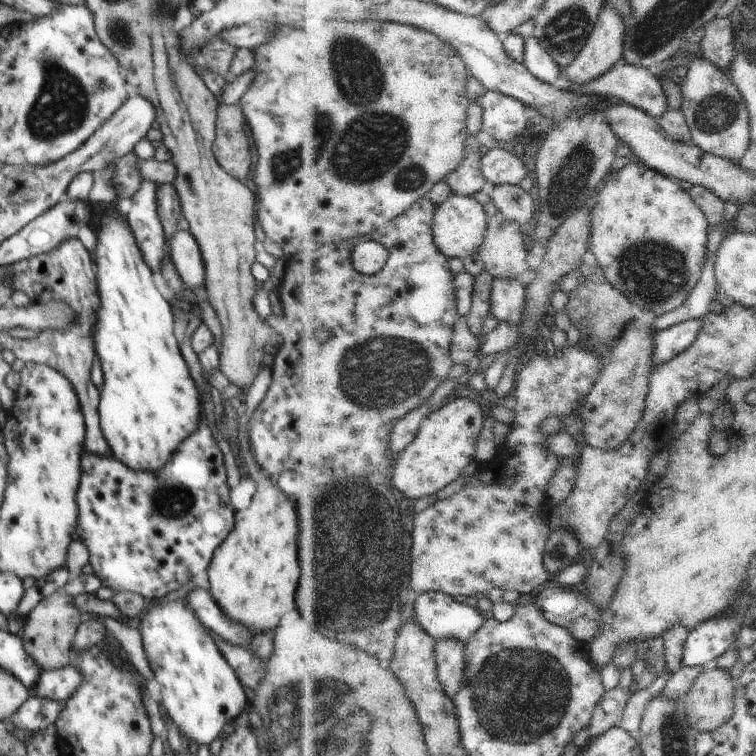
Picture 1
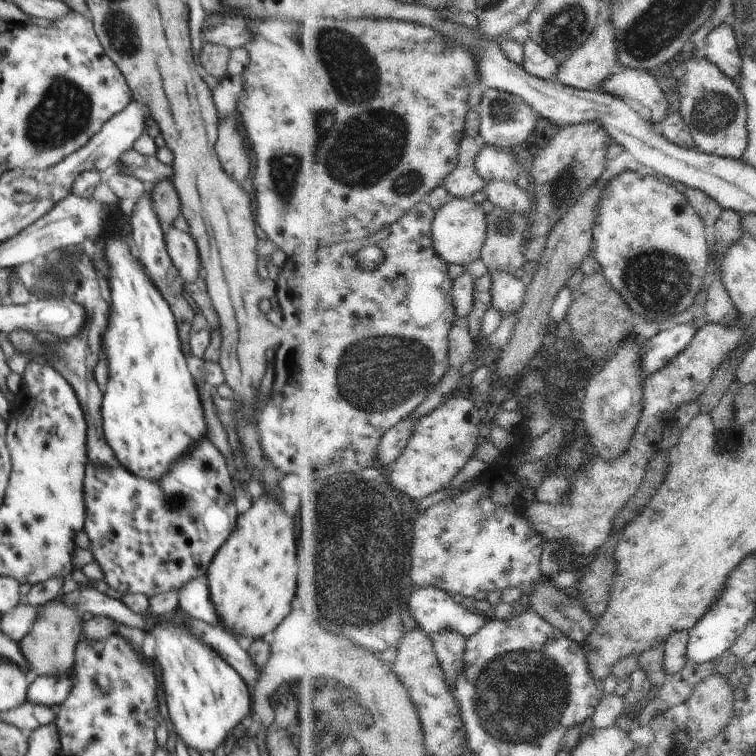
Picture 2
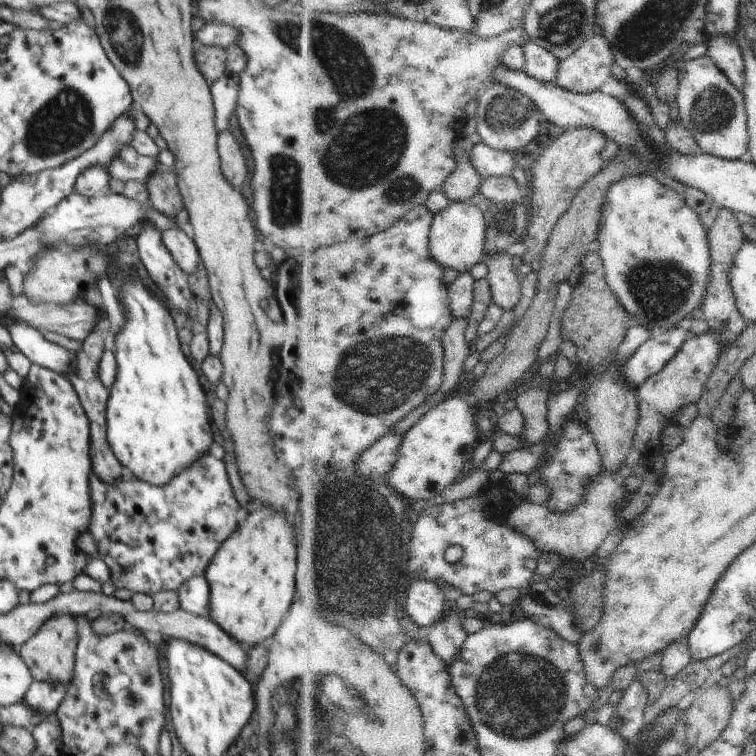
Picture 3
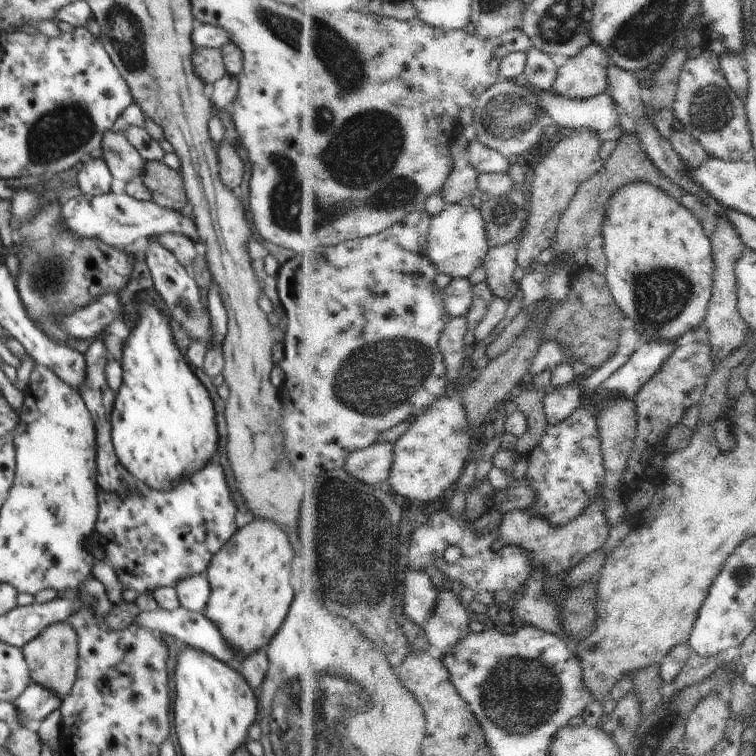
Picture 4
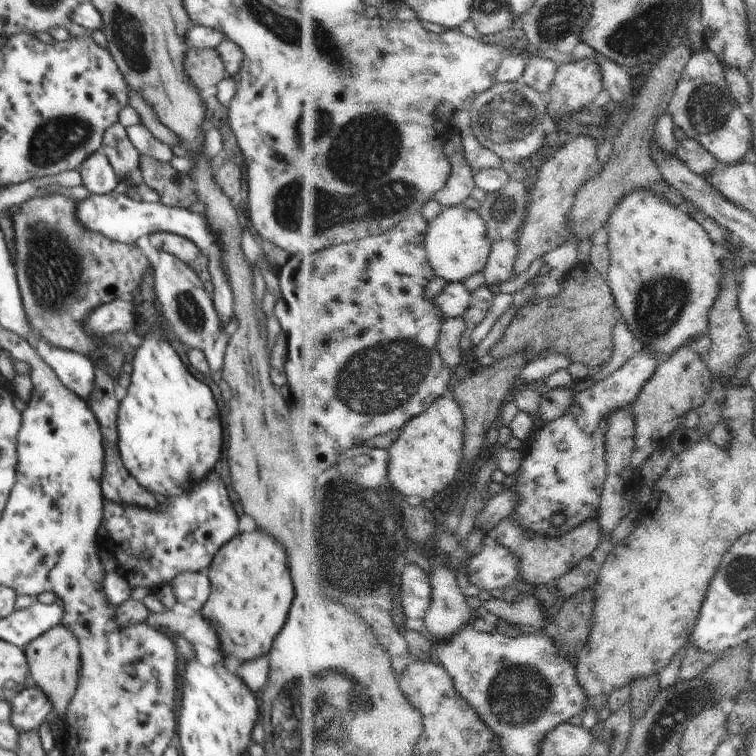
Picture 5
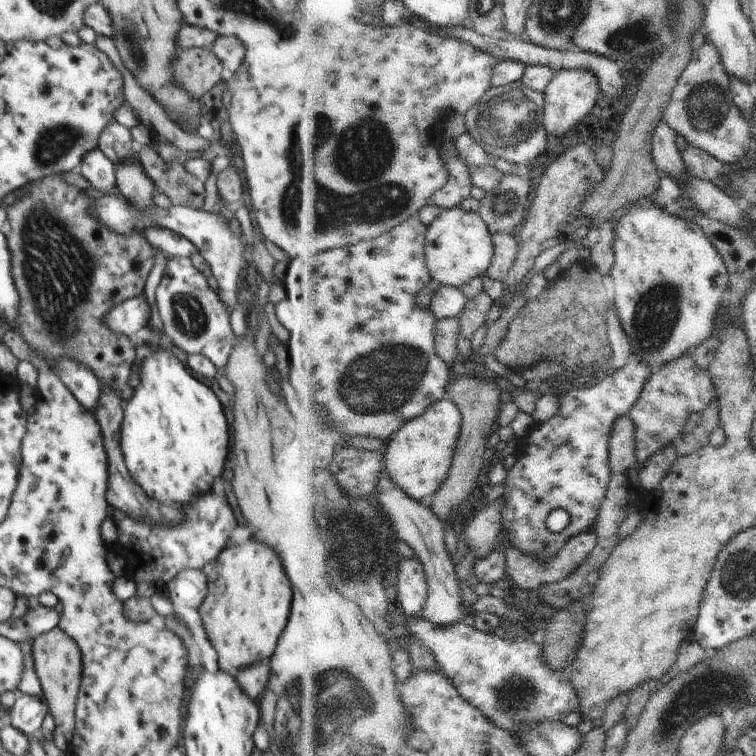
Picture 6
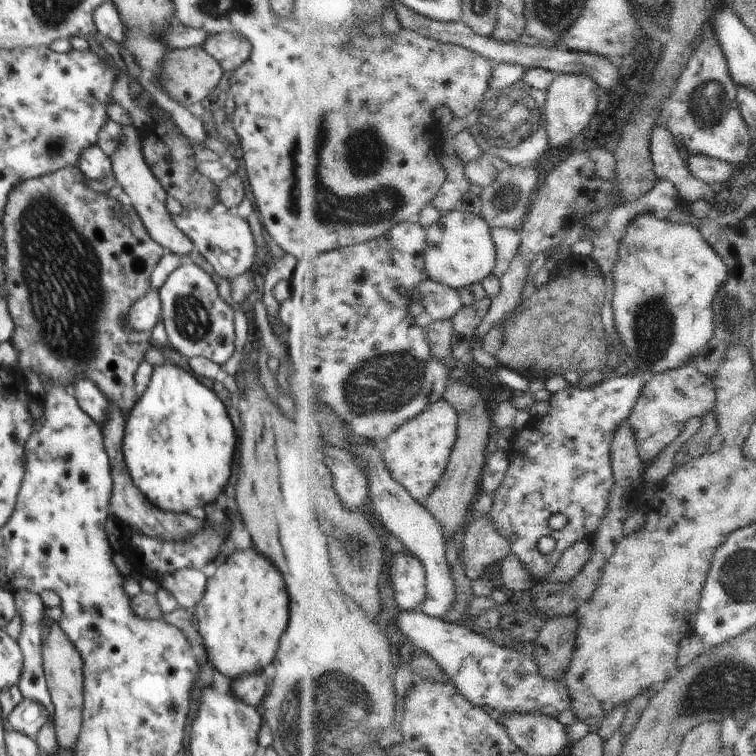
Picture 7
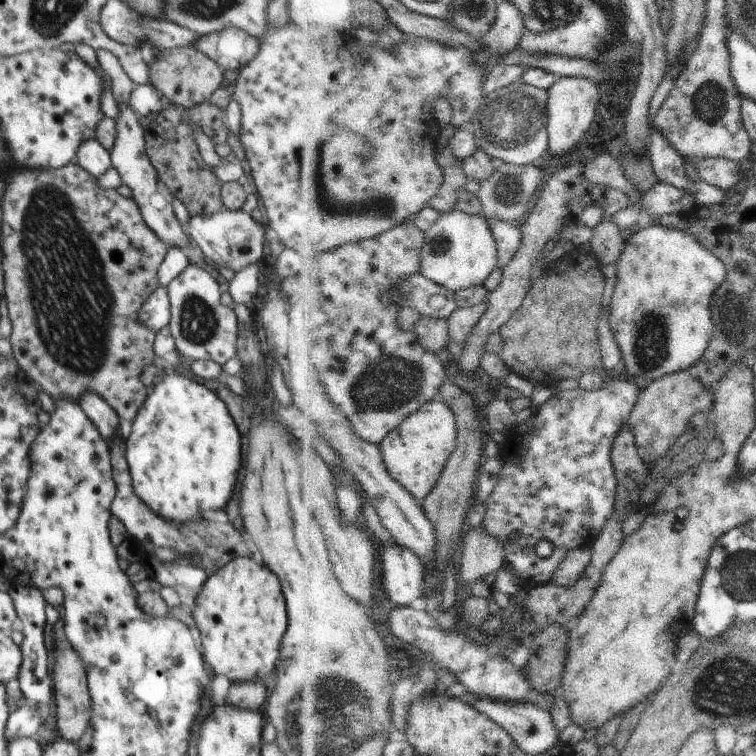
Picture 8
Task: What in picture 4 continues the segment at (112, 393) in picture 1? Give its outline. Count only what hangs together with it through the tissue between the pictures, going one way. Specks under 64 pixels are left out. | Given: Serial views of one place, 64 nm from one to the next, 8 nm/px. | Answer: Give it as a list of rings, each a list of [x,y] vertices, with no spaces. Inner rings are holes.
[[[136,296],[136,302],[140,302],[140,300],[142,300],[142,306],[140,306],[138,310],[136,310],[136,312],[139,313],[139,319],[138,319],[137,325],[133,330],[130,331],[129,337],[126,339],[126,344],[124,345],[124,348],[123,348],[123,354],[121,358],[122,368],[123,368],[123,382],[119,391],[116,392],[118,396],[115,396],[115,401],[113,404],[113,411],[111,414],[111,425],[113,429],[111,432],[111,437],[113,440],[115,453],[117,454],[119,461],[122,463],[122,466],[125,466],[126,470],[129,470],[130,474],[133,474],[137,478],[140,485],[143,485],[146,488],[154,489],[157,491],[171,491],[172,489],[175,488],[176,485],[180,484],[180,482],[184,478],[190,479],[196,471],[203,469],[206,466],[206,462],[208,462],[208,460],[212,458],[212,454],[216,452],[216,448],[218,448],[218,430],[216,430],[216,420],[214,420],[214,416],[216,416],[216,413],[214,412],[215,406],[213,405],[214,403],[212,402],[212,399],[210,399],[210,394],[208,393],[208,390],[206,389],[206,387],[204,387],[204,384],[192,373],[190,366],[186,364],[186,360],[184,360],[184,358],[182,357],[182,354],[180,353],[180,349],[176,347],[174,337],[172,335],[172,331],[169,327],[169,322],[168,322],[169,318],[166,318],[165,316],[163,316],[156,307],[148,305],[147,302],[145,302],[143,299]]]

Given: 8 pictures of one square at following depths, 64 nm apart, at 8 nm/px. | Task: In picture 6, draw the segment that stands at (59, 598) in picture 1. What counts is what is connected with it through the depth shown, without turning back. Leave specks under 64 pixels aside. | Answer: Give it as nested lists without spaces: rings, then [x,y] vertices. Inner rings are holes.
[[[58,626],[38,635],[32,644],[35,671],[55,720],[53,741],[62,752],[67,753],[75,731],[75,708],[83,673],[81,652],[76,641]]]

